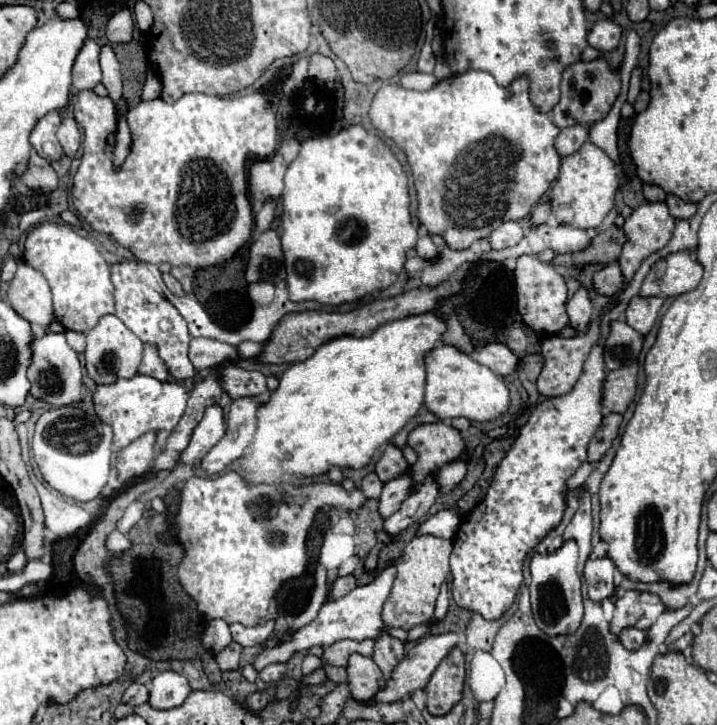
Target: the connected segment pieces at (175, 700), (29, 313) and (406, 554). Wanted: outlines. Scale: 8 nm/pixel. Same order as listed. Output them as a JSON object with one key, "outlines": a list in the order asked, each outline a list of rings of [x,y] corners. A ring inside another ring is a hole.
{"outlines":[[[[163,671],[151,683],[149,705],[153,709],[173,709],[183,705],[189,693],[191,693],[189,681],[181,673]]],[[[27,263],[17,265],[17,273],[7,289],[7,301],[31,325],[49,325],[55,319],[47,279]]],[[[419,535],[405,545],[401,557],[397,559],[397,577],[391,595],[383,605],[383,623],[387,627],[401,627],[409,631],[411,627],[433,619],[439,587],[449,577],[451,549],[451,539],[441,539],[433,535]]]]}

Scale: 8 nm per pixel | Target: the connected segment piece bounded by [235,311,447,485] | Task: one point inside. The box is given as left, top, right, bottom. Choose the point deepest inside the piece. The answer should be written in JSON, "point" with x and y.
{"point":[335,409]}

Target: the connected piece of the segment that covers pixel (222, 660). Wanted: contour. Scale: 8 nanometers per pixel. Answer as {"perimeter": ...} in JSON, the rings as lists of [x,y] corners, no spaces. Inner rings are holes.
{"perimeter":[[[231,641],[227,649],[223,649],[221,653],[217,653],[217,657],[219,657],[219,669],[221,671],[233,671],[233,669],[237,669],[239,667],[239,655],[241,655],[241,651],[243,651],[243,647],[239,643]]]}

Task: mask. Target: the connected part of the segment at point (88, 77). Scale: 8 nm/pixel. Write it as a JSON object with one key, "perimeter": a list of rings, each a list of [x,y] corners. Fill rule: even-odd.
{"perimeter":[[[85,39],[73,65],[73,87],[77,91],[93,89],[99,81],[101,81],[99,45],[93,39]]]}

